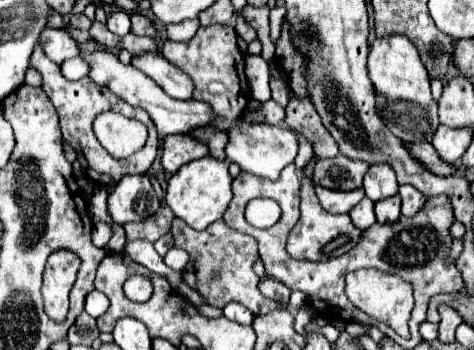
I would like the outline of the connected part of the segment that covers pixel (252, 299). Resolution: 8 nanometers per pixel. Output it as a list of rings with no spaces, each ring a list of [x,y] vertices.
[[[179,218],[173,220],[171,234],[175,238],[175,246],[187,250],[191,256],[191,264],[193,264],[195,276],[197,276],[195,282],[191,282],[191,286],[197,288],[211,306],[217,306],[219,302],[223,302],[223,306],[227,306],[229,302],[241,302],[255,316],[267,314],[269,310],[285,308],[285,306],[265,298],[257,288],[259,276],[253,272],[253,262],[257,260],[259,254],[257,254],[257,242],[251,236],[229,228],[223,220],[213,222],[213,226],[209,226],[209,230],[197,232]]]

